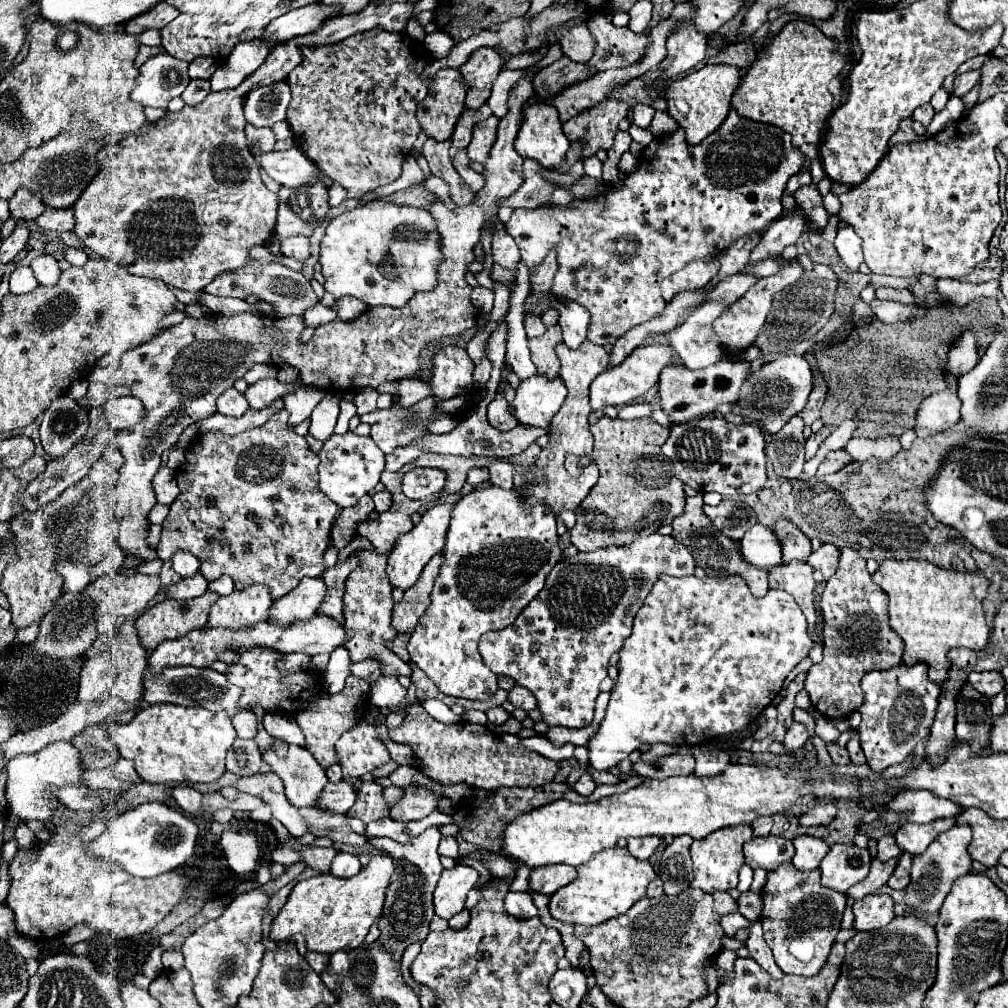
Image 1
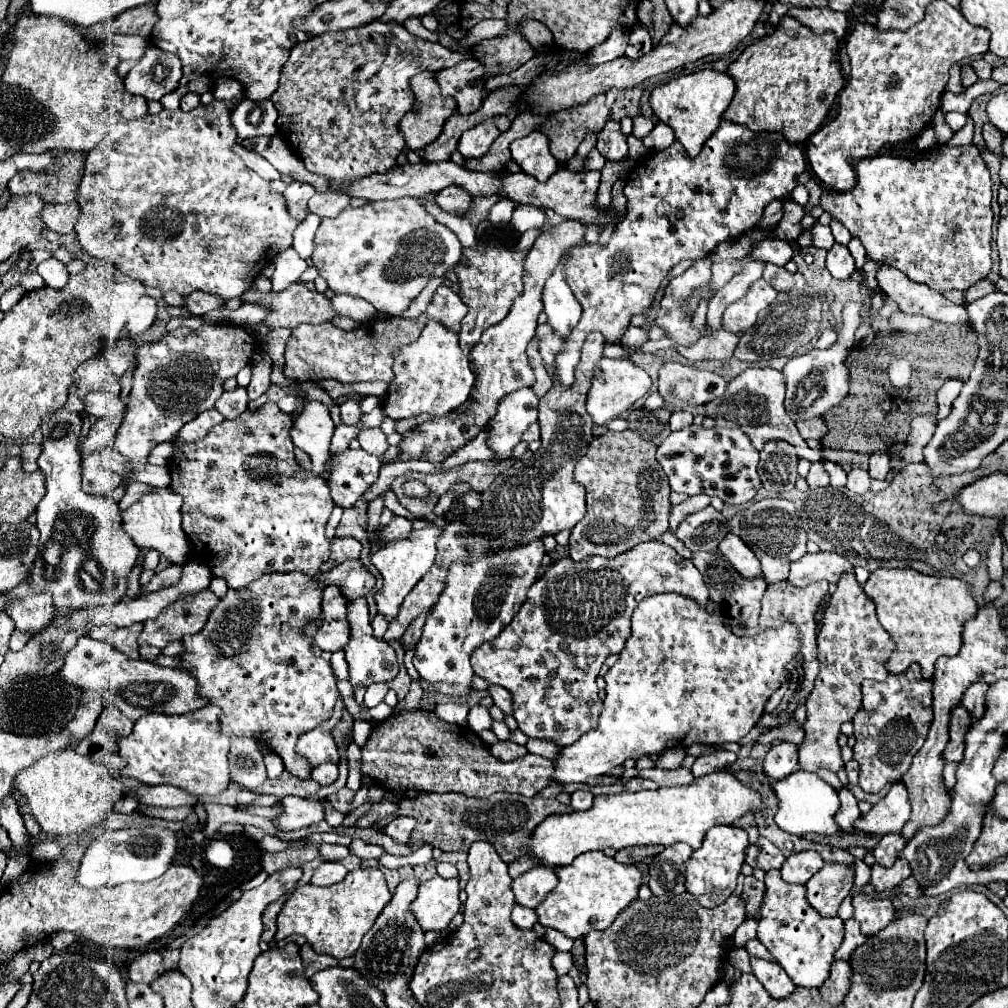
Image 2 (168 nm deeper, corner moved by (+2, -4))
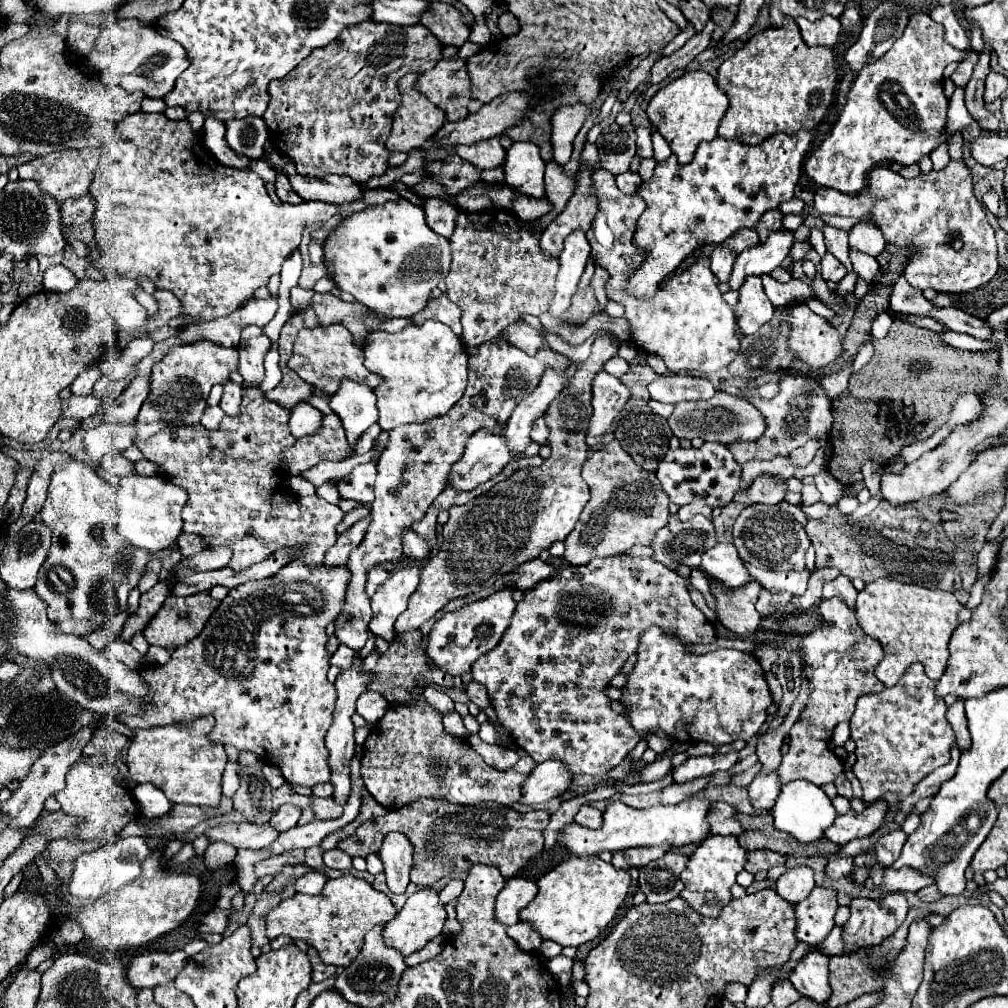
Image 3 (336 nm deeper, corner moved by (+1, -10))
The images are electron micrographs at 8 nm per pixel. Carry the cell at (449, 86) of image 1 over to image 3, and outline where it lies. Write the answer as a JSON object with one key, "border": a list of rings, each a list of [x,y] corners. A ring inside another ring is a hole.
{"border":[[[406,74],[398,80],[398,90],[402,94],[402,104],[400,108],[396,110],[394,114],[394,124],[392,124],[392,134],[390,138],[386,140],[386,148],[392,152],[392,150],[400,150],[400,152],[410,152],[410,150],[416,150],[416,148],[422,148],[424,144],[428,144],[428,140],[442,128],[444,124],[444,112],[434,106],[424,94],[420,94],[416,88],[414,88],[414,82],[416,82],[416,74]]]}

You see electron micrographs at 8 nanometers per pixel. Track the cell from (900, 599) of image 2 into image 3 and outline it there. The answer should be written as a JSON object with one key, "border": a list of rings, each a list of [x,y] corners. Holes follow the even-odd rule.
{"border":[[[878,578],[858,594],[856,618],[860,628],[874,640],[880,642],[884,658],[876,668],[876,678],[892,688],[912,662],[922,662],[926,676],[940,680],[944,674],[944,664],[948,660],[948,640],[958,626],[956,616],[962,604],[954,594],[944,590],[930,590],[924,586],[908,586],[898,580]]]}

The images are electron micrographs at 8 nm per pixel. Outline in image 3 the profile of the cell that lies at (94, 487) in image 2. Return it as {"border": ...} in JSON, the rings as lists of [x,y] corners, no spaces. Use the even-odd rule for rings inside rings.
{"border":[[[106,424],[92,428],[84,436],[84,450],[90,454],[90,458],[100,464],[104,454],[120,452],[122,448],[128,448],[132,444],[132,438],[136,436],[134,424]]]}

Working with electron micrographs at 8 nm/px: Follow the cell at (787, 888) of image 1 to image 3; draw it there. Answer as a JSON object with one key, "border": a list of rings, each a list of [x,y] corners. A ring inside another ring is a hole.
{"border":[[[818,950],[808,952],[790,974],[792,986],[806,998],[822,1004],[830,998],[832,990],[828,984],[828,956]]]}

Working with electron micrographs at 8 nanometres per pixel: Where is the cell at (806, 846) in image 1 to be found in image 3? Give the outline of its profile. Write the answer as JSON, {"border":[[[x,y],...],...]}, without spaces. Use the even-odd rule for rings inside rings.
{"border":[[[804,866],[788,870],[786,874],[782,874],[776,880],[776,894],[780,898],[784,898],[786,902],[790,902],[790,904],[802,902],[804,896],[808,896],[812,888],[814,888],[812,870],[804,868]]]}

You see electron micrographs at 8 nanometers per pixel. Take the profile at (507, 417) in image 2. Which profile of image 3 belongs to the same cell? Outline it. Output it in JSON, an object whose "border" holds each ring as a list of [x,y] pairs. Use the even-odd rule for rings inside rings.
{"border":[[[482,428],[468,438],[462,458],[452,464],[446,486],[456,492],[470,492],[500,474],[510,460],[512,456],[508,456],[508,444],[504,444],[502,430],[500,434],[492,434]]]}

